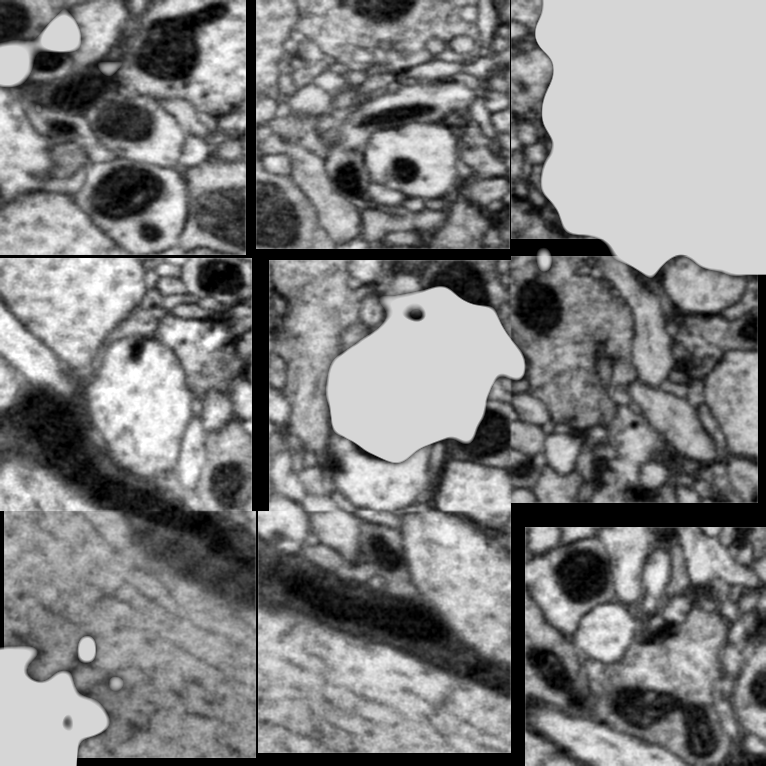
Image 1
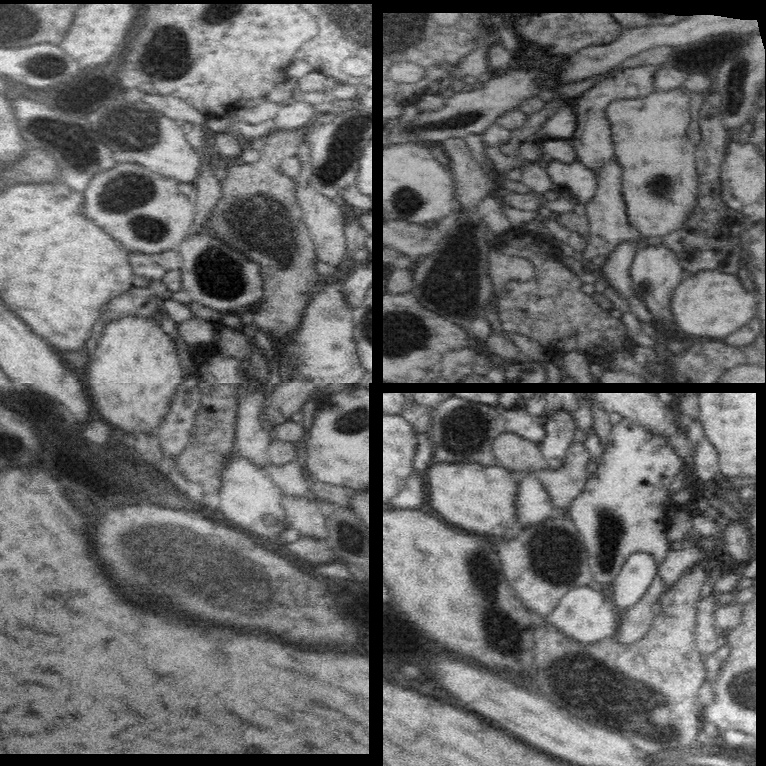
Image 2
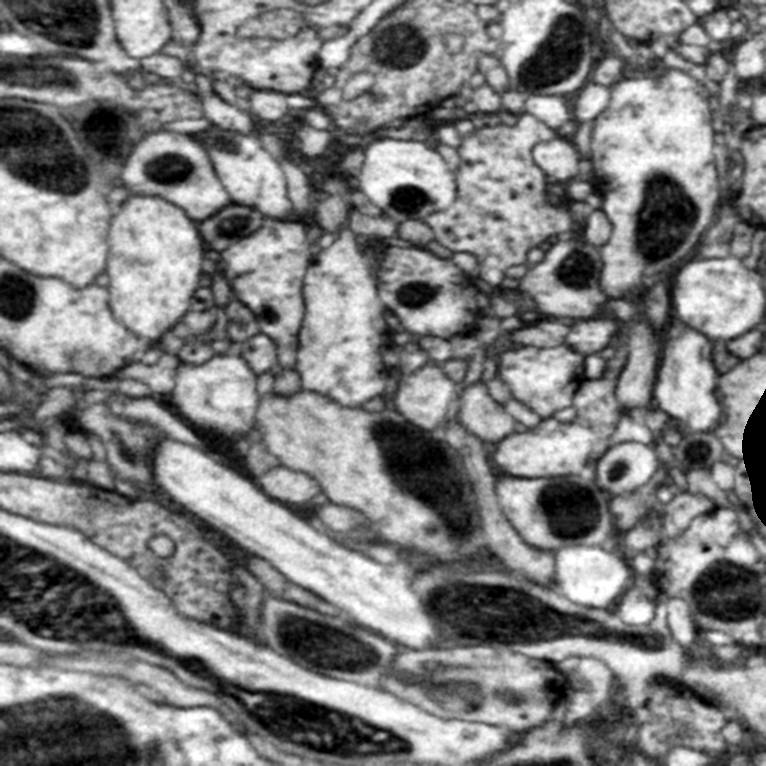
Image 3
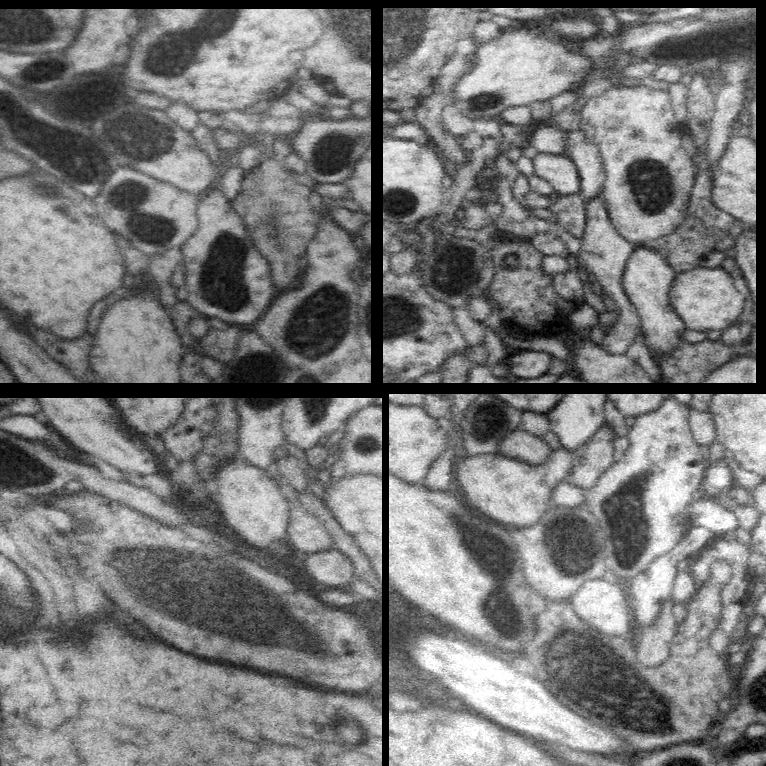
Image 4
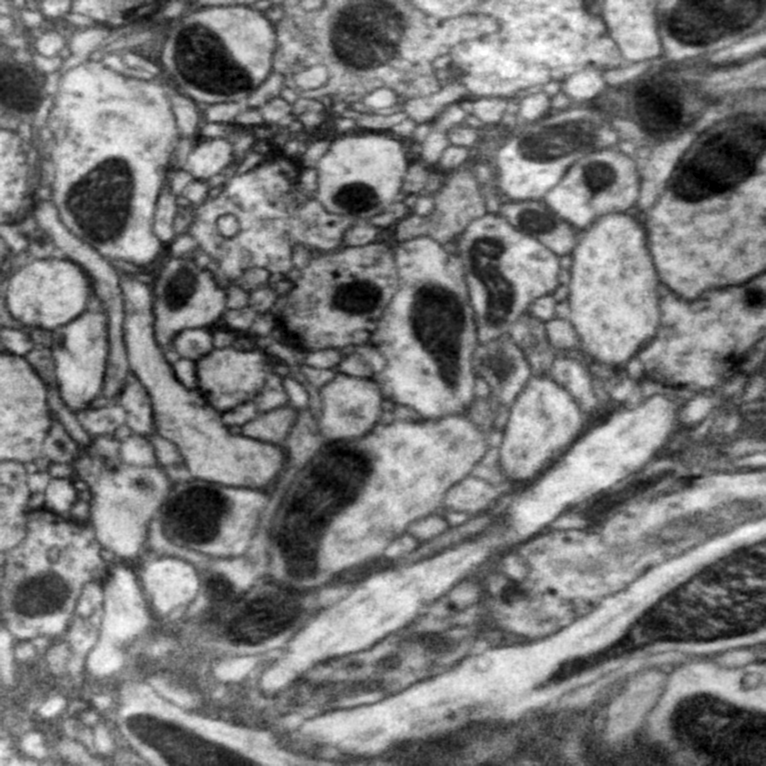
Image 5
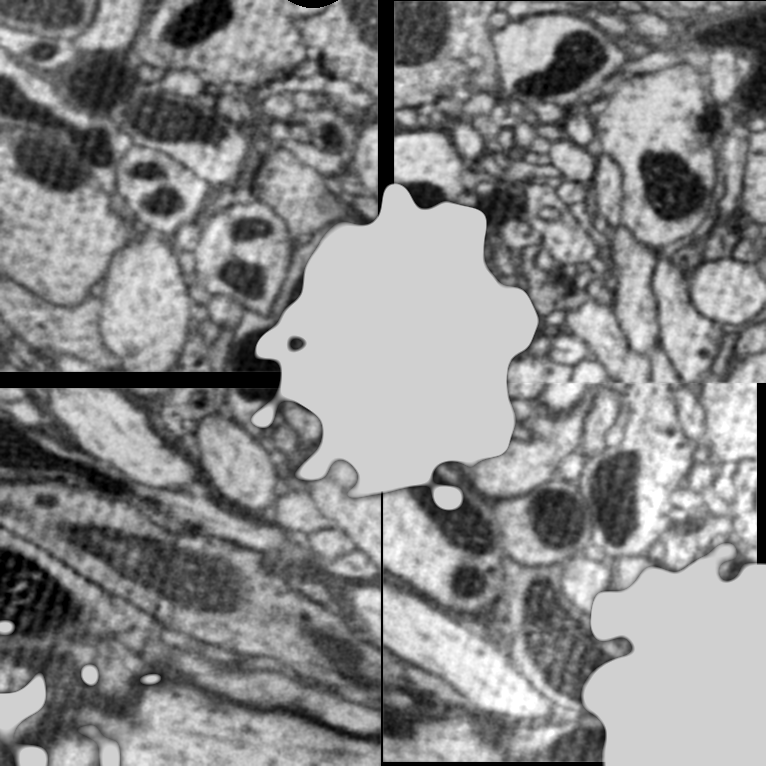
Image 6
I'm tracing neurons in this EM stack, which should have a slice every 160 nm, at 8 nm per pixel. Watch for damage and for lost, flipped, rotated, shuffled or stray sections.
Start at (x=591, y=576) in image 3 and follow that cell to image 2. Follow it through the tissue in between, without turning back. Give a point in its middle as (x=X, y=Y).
(x=585, y=614)

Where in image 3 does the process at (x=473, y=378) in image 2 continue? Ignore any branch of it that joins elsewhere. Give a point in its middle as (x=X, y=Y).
(x=545, y=380)

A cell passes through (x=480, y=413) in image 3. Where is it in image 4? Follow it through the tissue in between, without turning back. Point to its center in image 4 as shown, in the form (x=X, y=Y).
(x=530, y=449)

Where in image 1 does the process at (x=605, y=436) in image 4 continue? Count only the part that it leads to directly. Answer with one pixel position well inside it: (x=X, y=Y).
(x=557, y=493)

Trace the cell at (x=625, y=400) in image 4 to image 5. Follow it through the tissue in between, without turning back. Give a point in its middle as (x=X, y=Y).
(x=185, y=297)

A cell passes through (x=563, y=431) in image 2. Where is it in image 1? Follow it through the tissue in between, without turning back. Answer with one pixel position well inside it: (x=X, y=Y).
(x=563, y=449)

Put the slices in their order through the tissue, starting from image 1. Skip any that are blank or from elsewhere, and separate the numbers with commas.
1, 2, 4, 6, 5, 3

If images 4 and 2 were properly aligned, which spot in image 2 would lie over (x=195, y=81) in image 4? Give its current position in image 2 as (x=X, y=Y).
(x=196, y=76)

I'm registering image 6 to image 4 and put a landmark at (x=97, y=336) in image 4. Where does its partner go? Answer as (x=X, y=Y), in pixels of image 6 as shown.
(x=104, y=316)

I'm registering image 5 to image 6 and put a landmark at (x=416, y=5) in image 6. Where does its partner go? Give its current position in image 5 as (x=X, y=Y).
(x=359, y=4)

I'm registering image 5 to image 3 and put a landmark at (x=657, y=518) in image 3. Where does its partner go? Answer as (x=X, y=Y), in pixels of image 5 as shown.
(x=108, y=518)

